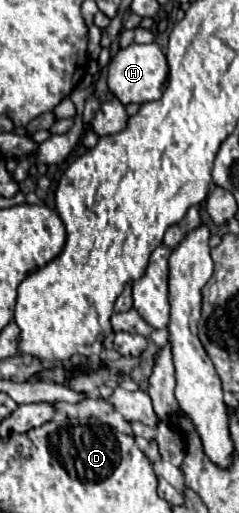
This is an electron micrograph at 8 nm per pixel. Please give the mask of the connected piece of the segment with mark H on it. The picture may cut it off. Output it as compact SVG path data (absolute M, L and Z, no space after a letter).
M130 44L128 48L118 50L118 54L110 60L108 66L108 88L122 104L142 104L150 100L158 100L162 96L162 88L168 80L168 64L166 56L158 48L158 44Z

